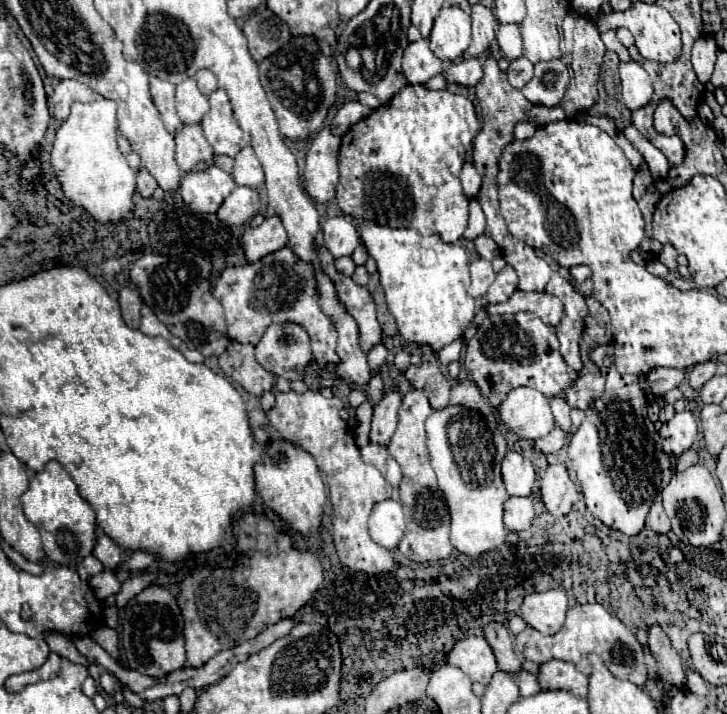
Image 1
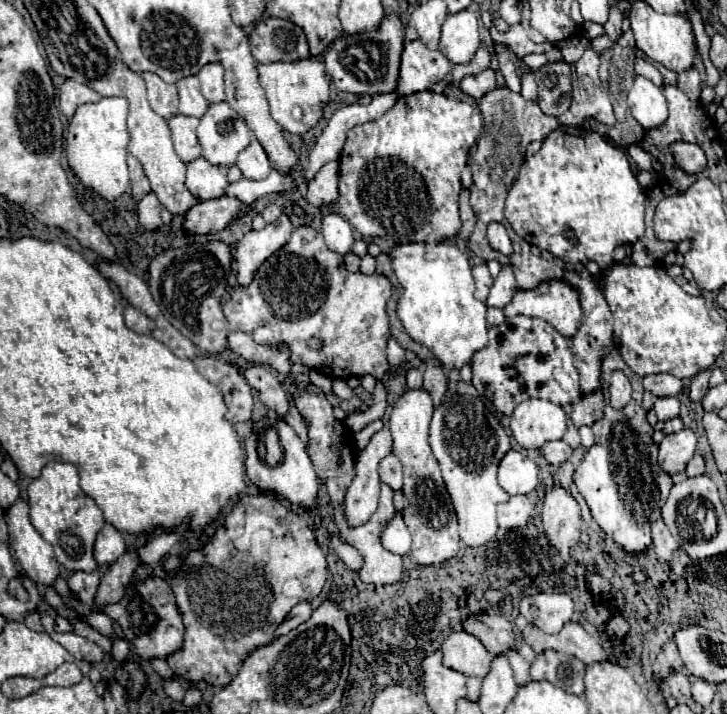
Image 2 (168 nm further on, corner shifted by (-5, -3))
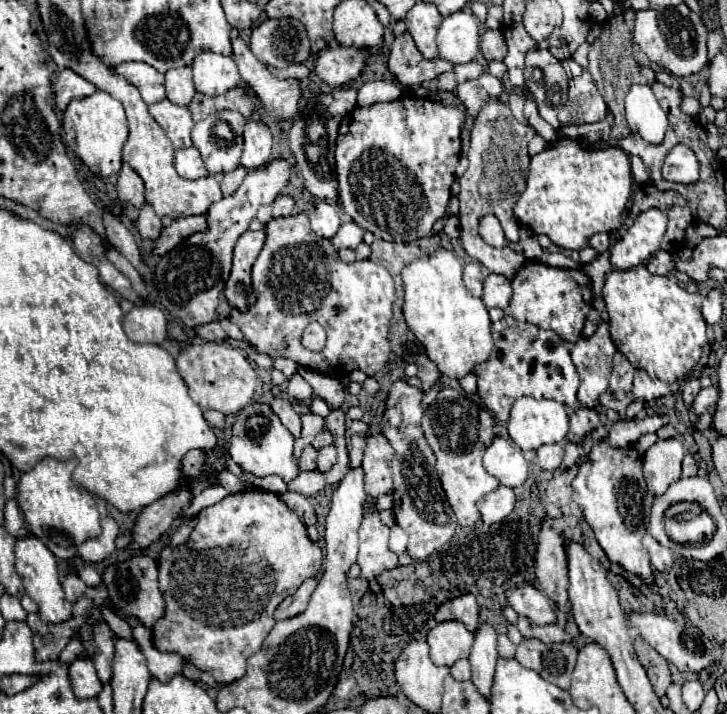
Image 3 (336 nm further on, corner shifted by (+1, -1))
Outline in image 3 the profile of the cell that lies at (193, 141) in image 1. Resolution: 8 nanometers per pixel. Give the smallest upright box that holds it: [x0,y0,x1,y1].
[148,99,194,149]

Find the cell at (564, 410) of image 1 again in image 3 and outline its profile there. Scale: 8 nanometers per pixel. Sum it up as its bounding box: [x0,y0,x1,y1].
[562,443,580,471]

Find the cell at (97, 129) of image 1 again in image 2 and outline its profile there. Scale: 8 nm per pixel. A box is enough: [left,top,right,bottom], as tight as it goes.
[66,97,130,201]

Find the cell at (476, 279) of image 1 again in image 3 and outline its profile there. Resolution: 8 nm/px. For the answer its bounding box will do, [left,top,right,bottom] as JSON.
[464,261,482,297]

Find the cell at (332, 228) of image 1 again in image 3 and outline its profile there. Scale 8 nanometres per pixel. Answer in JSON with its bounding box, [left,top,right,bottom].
[310,201,342,239]

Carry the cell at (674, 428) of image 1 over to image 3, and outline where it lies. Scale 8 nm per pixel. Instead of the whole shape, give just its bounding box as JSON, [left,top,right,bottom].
[642,439,684,497]

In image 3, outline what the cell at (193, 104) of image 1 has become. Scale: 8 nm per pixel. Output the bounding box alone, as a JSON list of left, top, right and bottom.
[166,67,196,105]

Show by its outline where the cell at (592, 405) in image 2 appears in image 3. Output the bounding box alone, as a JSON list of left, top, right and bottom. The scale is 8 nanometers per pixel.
[566,407,600,445]

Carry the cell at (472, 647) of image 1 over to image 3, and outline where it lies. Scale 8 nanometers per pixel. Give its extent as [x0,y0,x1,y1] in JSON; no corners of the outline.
[426,621,472,665]

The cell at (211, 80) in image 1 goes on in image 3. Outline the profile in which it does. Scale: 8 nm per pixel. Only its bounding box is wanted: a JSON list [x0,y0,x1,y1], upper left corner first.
[192,51,240,95]

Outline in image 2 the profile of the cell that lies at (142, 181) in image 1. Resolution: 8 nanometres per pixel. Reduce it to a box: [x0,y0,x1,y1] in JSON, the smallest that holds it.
[138,193,162,229]

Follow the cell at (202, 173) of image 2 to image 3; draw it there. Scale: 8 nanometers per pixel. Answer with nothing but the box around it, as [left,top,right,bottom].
[174,147,208,179]

